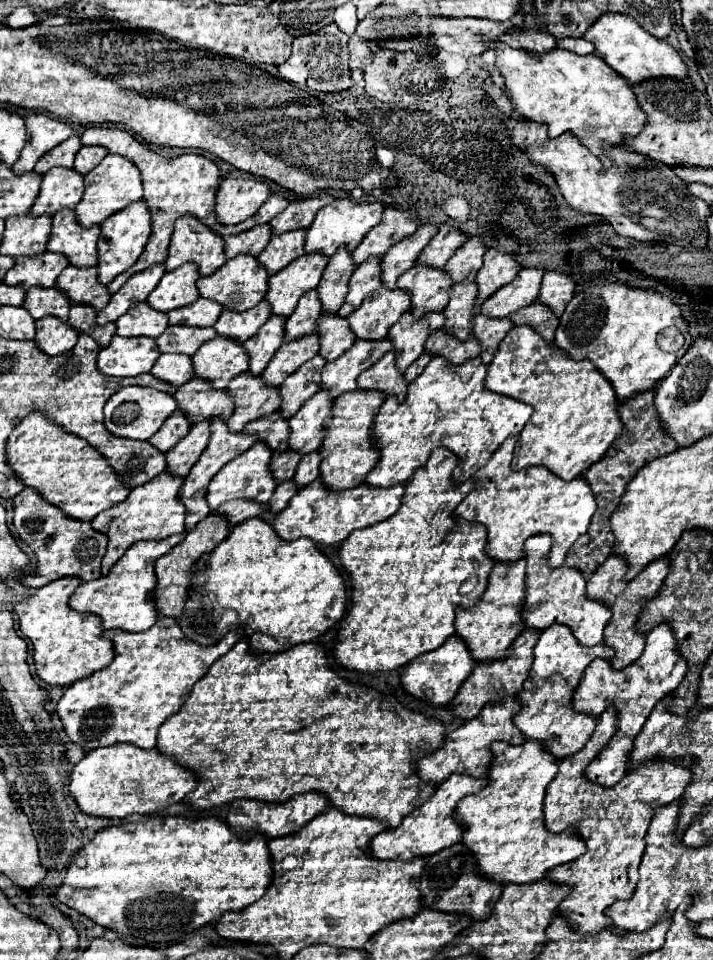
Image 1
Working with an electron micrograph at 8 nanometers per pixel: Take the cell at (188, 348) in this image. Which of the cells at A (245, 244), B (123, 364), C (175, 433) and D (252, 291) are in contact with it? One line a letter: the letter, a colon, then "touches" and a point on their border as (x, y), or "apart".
A: apart
B: touches (157, 347)
C: apart
D: apart

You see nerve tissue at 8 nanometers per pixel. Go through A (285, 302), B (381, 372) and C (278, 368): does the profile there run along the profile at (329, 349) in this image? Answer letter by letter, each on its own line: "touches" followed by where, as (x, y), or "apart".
A: apart
B: apart
C: touches (318, 342)

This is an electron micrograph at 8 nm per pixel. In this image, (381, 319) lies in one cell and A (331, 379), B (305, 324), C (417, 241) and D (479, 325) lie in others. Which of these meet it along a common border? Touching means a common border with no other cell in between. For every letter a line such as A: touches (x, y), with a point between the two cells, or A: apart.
A: touches (371, 340)
B: apart
C: touches (389, 288)
D: apart

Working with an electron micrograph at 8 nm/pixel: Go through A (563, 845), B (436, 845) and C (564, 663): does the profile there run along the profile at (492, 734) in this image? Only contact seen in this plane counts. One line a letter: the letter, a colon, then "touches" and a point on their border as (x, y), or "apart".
A: touches (490, 752)
B: touches (463, 774)
C: touches (513, 721)

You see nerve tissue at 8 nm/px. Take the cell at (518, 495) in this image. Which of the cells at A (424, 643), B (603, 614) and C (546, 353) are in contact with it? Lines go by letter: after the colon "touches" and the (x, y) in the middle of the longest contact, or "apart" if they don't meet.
A: touches (475, 522)
B: touches (547, 553)
C: touches (538, 465)

